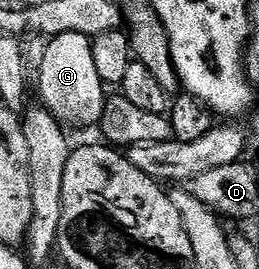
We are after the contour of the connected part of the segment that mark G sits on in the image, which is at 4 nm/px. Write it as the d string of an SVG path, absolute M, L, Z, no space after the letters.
M63 33L54 35L48 40L45 52L41 55L41 72L35 79L35 91L41 94L40 106L44 107L50 115L61 125L70 123L73 127L89 127L100 124L101 114L105 108L107 98L107 85L99 77L99 72L95 69L95 57L91 57L93 48L90 36L79 33Z

